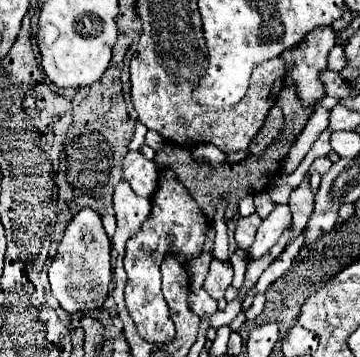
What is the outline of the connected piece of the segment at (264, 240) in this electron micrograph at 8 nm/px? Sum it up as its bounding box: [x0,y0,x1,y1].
[250,204,292,260]

